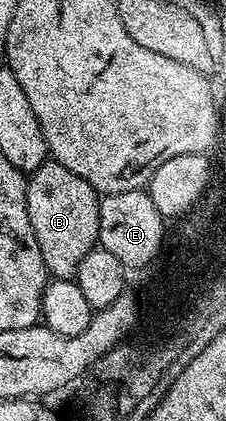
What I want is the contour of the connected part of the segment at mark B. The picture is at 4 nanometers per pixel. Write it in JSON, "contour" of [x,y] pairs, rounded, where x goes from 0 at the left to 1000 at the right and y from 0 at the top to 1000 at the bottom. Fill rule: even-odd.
{"contour":[[[212,380],[133,406],[119,423],[128,532],[146,532],[146,561],[164,561],[164,589],[181,589],[181,608],[230,663],[327,663],[358,622],[394,608],[403,594],[425,591],[438,572],[442,473],[442,463],[389,432],[358,428],[358,418],[305,409],[305,399],[288,399],[265,385]]]}

